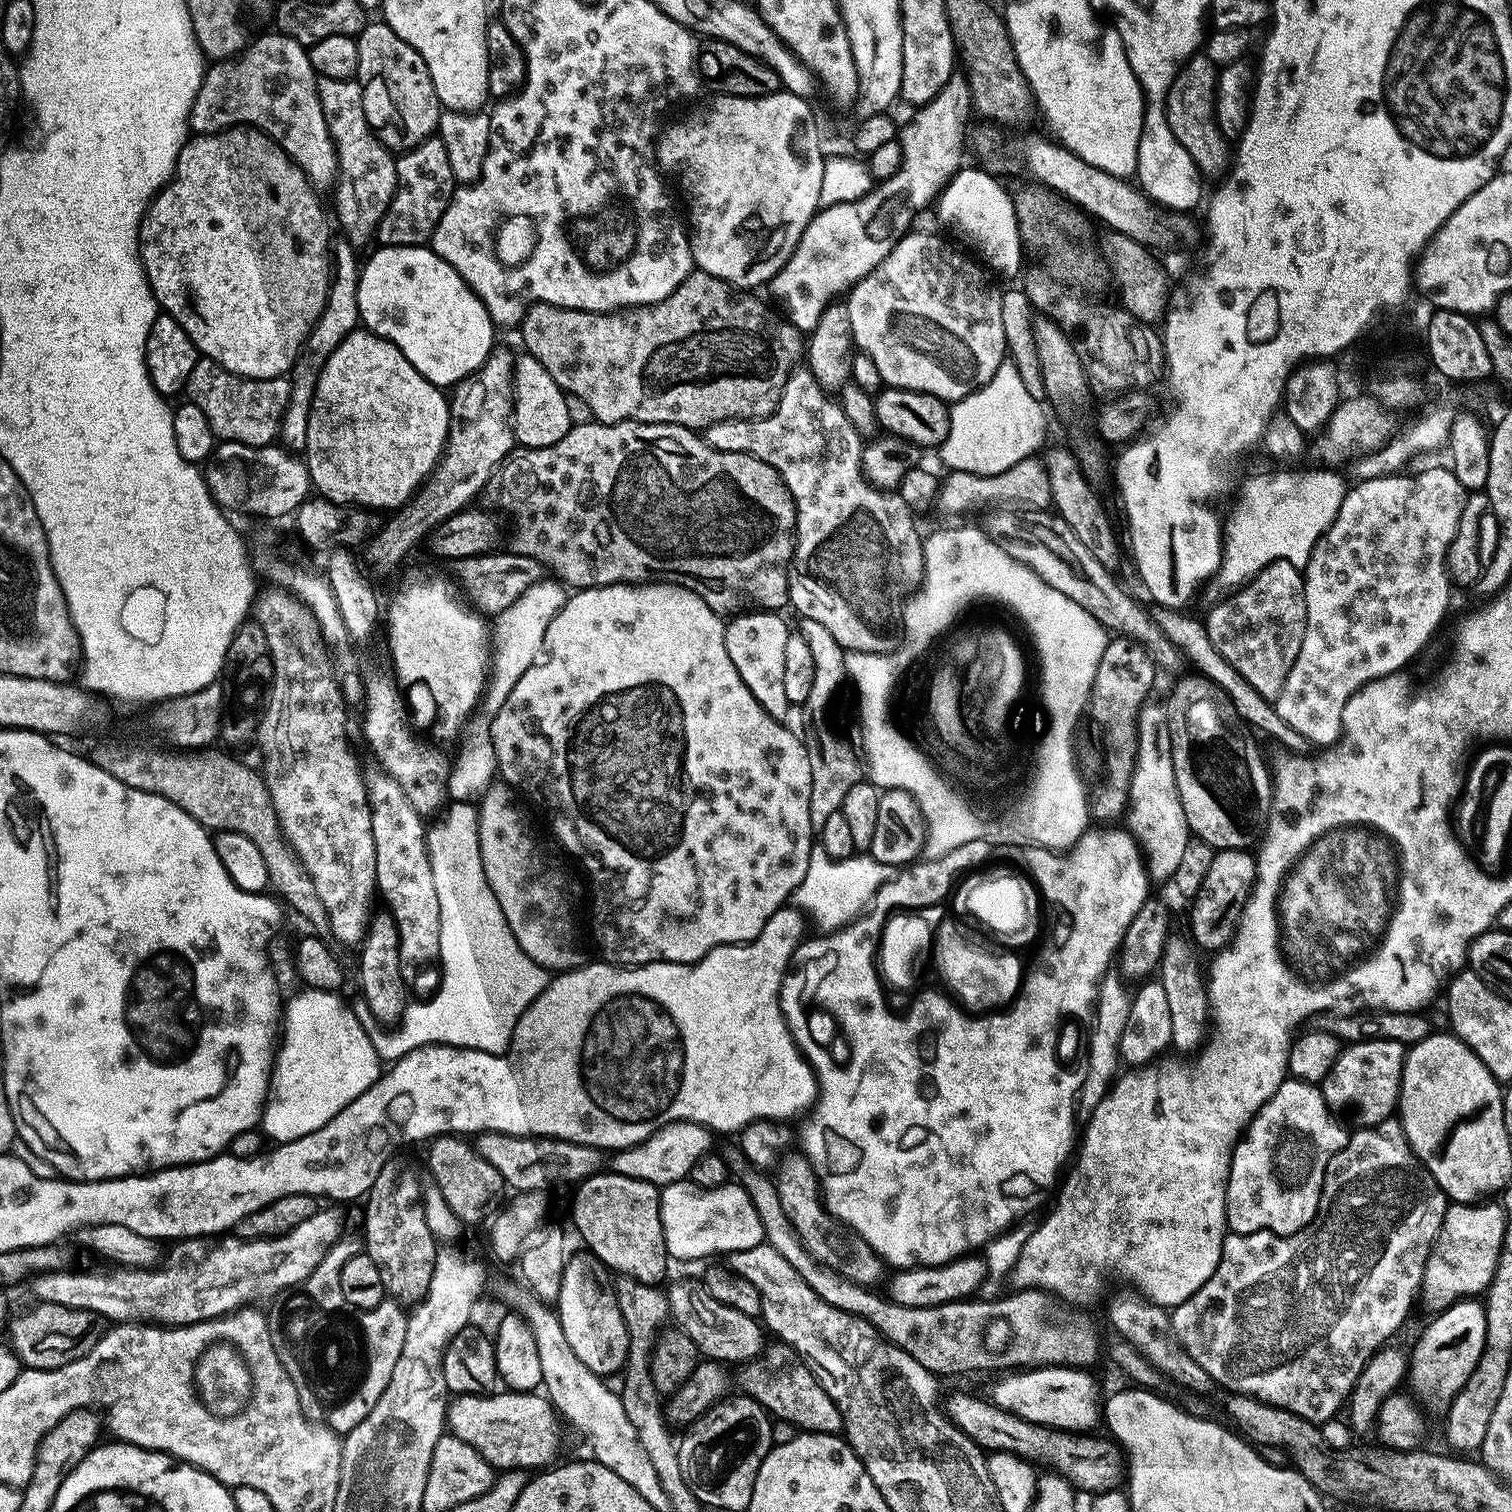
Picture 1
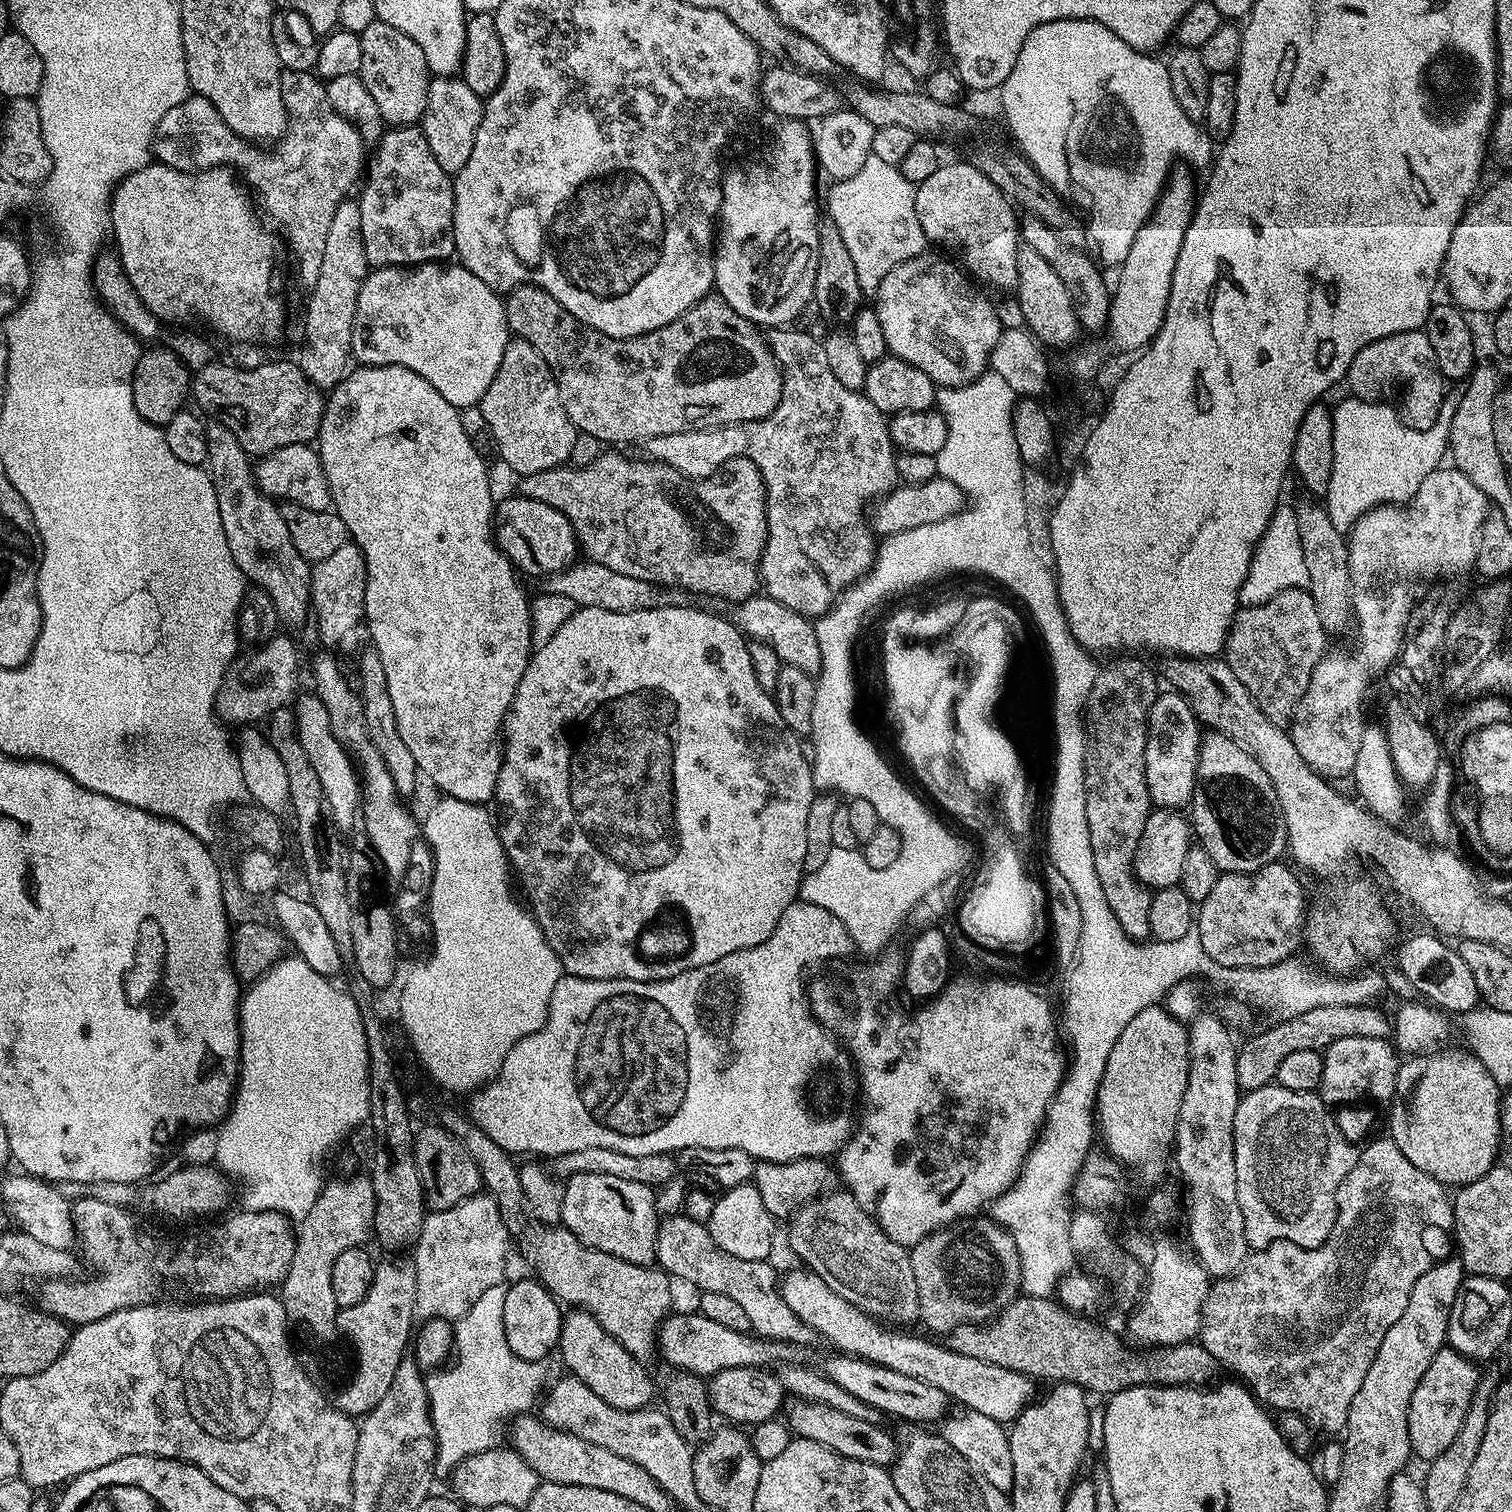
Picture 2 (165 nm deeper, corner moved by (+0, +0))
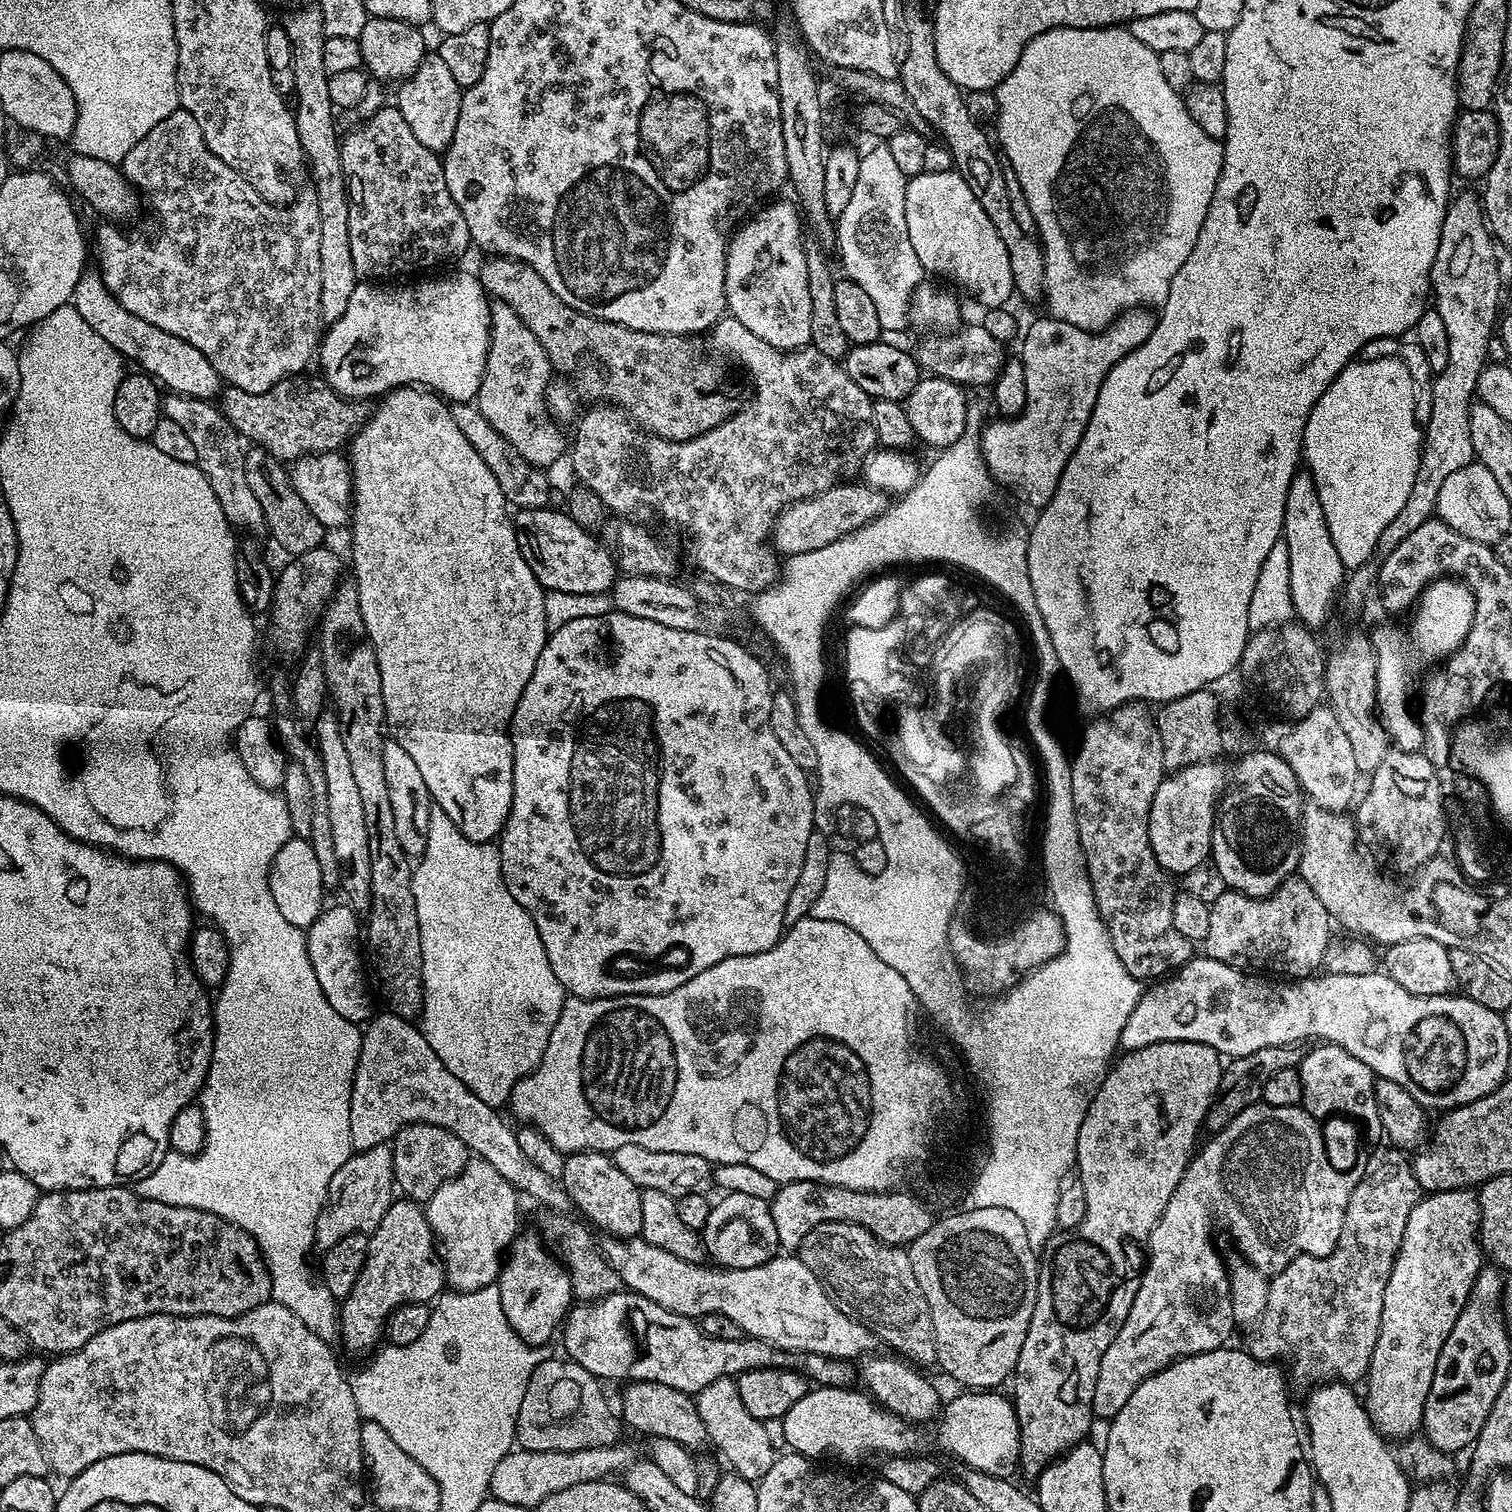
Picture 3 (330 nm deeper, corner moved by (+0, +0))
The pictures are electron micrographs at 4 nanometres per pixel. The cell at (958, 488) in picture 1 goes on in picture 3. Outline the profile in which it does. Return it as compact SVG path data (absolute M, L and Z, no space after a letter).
M841 482L836 487L818 492L807 500L787 505L773 521L771 541L773 549L781 557L797 556L810 550L818 550L830 542L836 542L846 534L866 526L890 507L890 496L863 482Z

